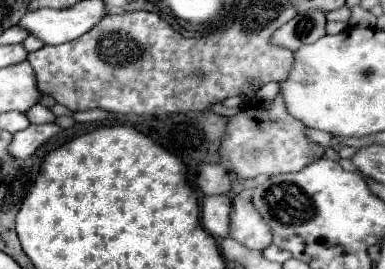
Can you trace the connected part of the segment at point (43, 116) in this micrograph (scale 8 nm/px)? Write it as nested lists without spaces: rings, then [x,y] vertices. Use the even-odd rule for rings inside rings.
[[[35,105],[35,107],[31,107],[25,115],[29,117],[31,123],[53,123],[53,121],[57,119],[57,117],[53,115],[53,111],[47,109],[45,105]]]

